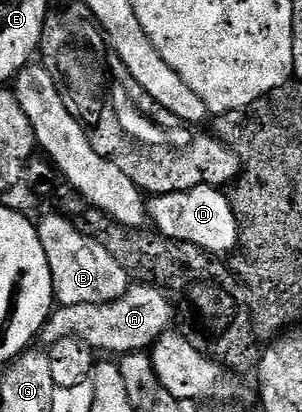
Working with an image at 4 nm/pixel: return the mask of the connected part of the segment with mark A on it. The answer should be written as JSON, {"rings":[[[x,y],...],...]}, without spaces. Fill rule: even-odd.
{"rings":[[[139,281],[127,286],[126,291],[116,300],[100,304],[59,305],[51,313],[40,335],[43,347],[51,348],[65,338],[78,339],[94,352],[107,350],[110,356],[125,356],[149,351],[150,345],[157,343],[171,329],[170,321],[176,318],[176,306],[166,290]],[[166,330],[166,331],[165,331]],[[118,354],[118,355],[114,355]]]}

